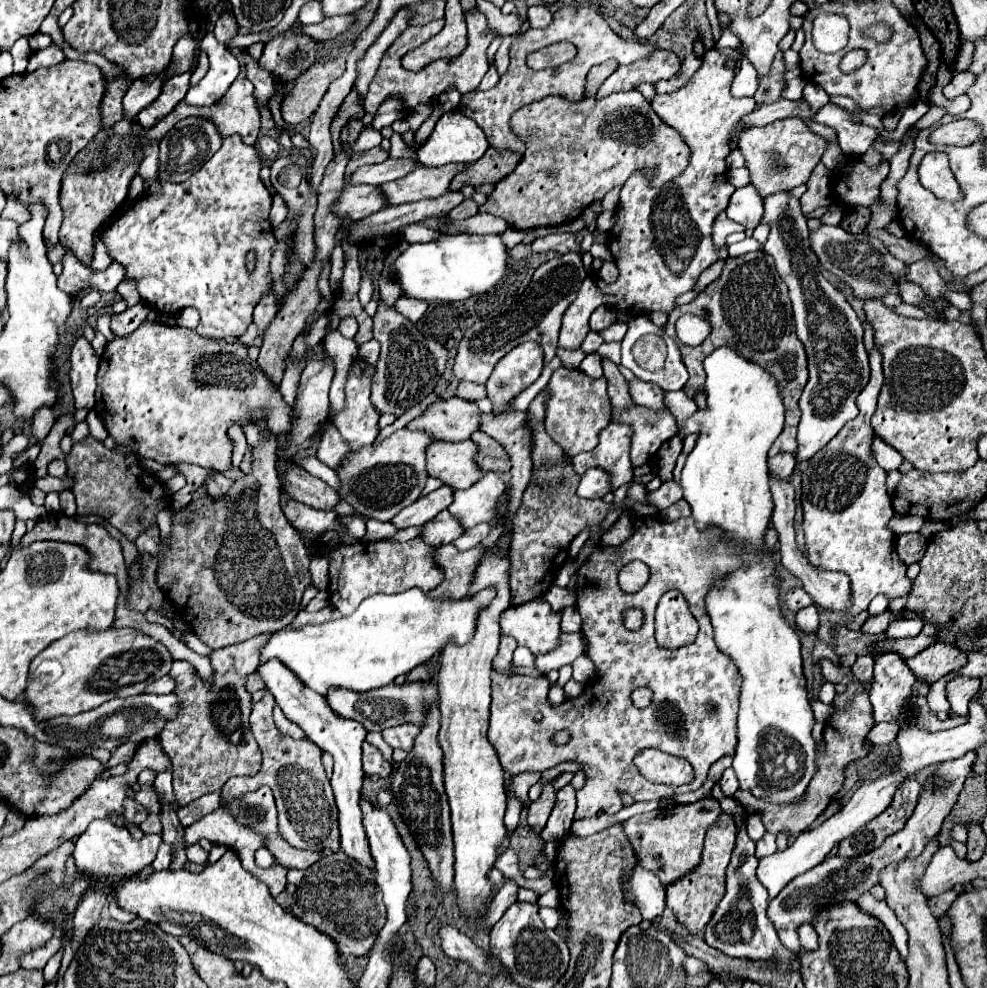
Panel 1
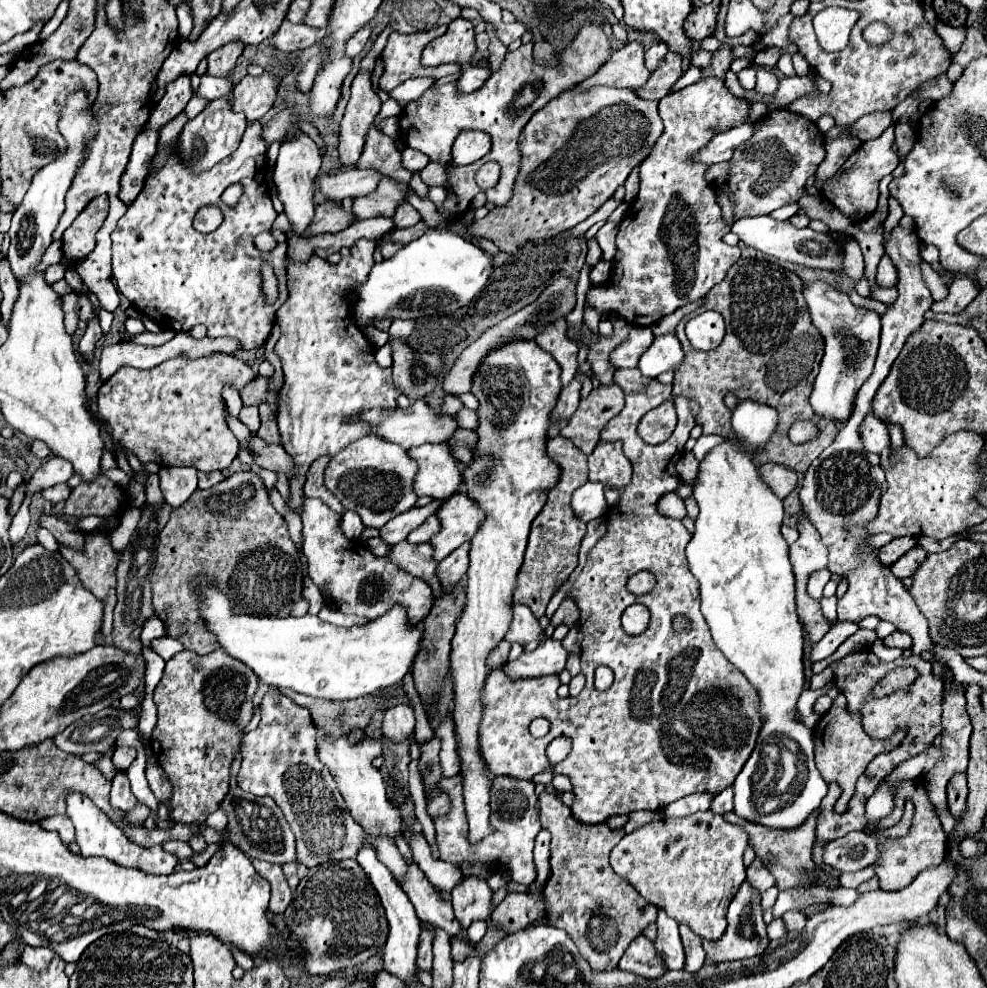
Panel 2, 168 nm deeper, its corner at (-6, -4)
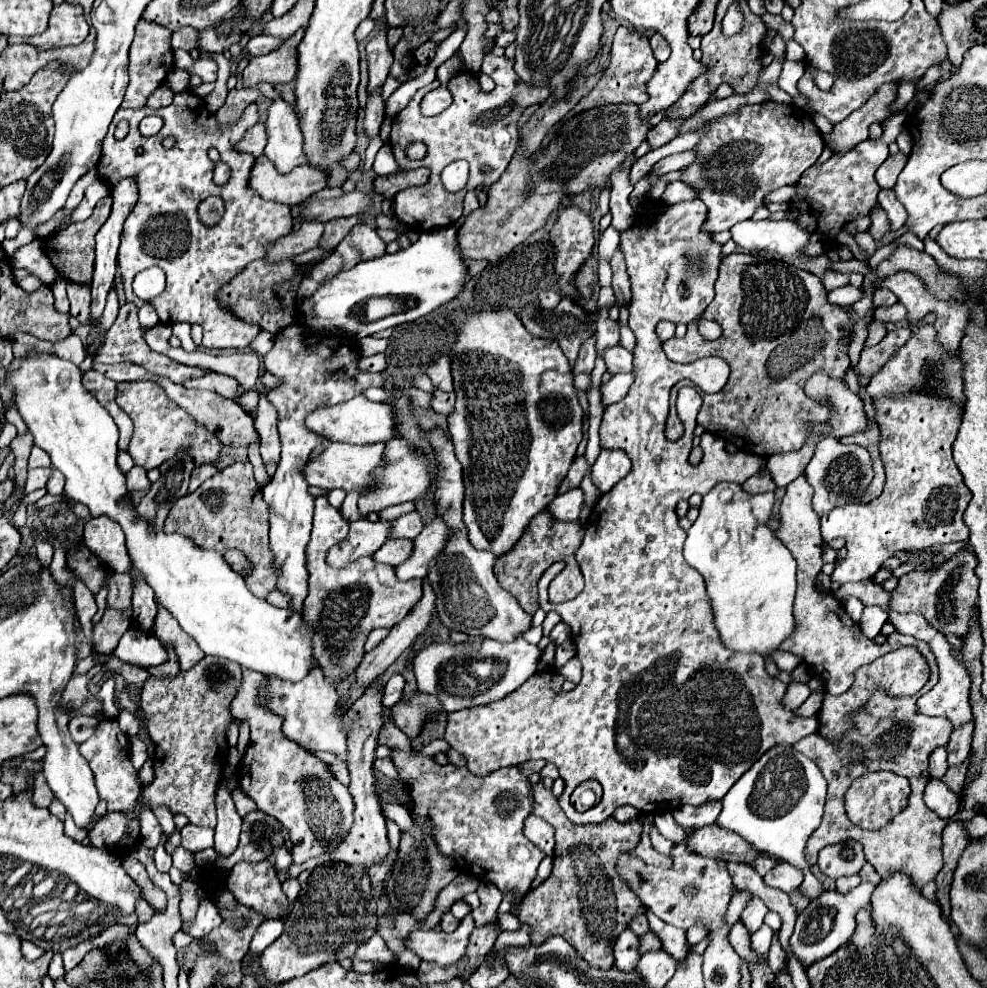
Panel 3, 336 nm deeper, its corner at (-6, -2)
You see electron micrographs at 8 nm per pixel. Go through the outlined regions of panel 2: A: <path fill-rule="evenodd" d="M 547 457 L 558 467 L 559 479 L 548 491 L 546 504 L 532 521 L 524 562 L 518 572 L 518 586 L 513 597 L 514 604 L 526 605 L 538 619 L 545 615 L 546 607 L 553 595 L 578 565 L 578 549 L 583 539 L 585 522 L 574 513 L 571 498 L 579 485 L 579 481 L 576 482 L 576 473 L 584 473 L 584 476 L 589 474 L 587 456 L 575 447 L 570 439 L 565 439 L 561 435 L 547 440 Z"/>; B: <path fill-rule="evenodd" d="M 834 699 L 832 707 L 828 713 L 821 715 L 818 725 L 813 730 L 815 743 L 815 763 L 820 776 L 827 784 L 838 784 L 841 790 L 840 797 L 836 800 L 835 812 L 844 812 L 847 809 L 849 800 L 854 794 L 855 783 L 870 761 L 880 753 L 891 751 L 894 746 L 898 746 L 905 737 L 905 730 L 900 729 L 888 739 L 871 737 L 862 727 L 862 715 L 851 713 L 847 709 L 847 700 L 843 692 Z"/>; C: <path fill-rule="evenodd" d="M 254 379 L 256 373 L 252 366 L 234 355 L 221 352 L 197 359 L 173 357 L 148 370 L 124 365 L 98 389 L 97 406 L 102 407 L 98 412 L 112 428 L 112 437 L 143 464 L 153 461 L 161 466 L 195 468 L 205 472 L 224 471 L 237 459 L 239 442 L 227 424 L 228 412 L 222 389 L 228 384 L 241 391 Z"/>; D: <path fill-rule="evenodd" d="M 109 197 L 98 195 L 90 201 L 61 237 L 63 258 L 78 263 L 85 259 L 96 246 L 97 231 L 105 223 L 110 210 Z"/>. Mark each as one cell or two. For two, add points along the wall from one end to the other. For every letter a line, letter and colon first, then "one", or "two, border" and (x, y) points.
A: one
B: one
C: one
D: one

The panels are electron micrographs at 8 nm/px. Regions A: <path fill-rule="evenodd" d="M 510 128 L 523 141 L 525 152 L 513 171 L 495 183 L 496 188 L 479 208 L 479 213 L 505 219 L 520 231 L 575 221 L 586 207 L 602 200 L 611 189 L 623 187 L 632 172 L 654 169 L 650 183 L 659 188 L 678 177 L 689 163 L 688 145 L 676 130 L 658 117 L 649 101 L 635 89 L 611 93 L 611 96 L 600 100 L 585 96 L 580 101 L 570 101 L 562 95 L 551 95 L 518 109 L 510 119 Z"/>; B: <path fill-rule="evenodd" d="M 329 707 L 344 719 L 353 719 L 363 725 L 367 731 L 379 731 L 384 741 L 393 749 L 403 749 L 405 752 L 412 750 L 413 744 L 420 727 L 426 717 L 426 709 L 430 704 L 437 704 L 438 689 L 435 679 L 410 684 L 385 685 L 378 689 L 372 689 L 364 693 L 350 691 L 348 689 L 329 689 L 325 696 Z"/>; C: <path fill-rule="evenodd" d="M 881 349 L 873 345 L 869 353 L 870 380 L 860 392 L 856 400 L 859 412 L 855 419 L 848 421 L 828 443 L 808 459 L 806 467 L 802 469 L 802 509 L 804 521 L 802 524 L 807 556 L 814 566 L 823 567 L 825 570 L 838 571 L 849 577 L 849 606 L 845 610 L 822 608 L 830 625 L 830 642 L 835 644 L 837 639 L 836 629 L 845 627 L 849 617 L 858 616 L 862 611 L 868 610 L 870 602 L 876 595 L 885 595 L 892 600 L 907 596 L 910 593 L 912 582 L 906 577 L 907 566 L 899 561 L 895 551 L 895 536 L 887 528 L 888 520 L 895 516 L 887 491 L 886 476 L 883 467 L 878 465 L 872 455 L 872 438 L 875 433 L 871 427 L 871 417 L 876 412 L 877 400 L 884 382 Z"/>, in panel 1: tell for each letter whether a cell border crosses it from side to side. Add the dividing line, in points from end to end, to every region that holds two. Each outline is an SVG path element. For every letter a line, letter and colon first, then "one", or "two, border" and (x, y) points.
A: one
B: two, border (419, 727), (412, 722), (405, 721), (395, 726), (385, 727), (380, 731)
C: one

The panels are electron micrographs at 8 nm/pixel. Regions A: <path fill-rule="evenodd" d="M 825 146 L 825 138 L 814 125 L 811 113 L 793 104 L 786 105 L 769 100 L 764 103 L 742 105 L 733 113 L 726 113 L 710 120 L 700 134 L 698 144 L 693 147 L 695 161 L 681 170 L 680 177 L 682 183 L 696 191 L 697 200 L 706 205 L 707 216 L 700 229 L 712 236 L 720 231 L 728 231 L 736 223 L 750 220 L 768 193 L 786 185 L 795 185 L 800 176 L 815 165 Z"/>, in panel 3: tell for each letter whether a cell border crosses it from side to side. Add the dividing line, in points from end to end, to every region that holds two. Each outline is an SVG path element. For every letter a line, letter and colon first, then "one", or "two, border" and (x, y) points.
A: one

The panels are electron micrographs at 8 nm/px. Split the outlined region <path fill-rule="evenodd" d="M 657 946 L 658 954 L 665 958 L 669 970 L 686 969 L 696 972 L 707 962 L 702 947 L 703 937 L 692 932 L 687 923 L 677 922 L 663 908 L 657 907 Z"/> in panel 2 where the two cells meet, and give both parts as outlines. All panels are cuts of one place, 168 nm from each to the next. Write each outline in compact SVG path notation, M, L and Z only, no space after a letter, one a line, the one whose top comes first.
M657 907L657 946L658 954L665 958L669 970L683 969L686 964L685 949L680 938L677 921L663 908Z
M677 922L680 938L685 949L686 964L684 969L696 972L707 962L707 955L702 947L703 937L692 932L692 928L687 923Z

